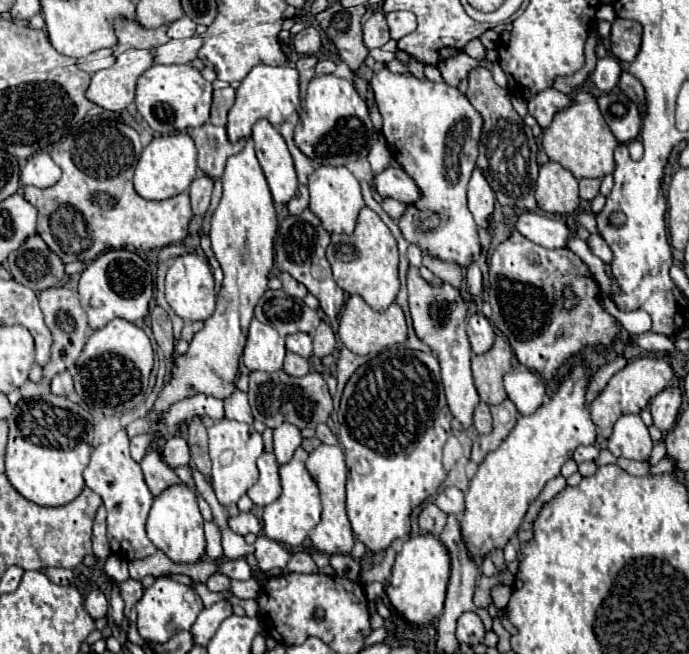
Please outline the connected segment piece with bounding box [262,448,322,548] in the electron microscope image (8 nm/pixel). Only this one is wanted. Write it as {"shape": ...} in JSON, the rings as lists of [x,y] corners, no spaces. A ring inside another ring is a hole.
{"shape":[[[298,448],[292,456],[292,460],[284,466],[280,466],[280,480],[282,480],[282,494],[276,502],[268,504],[264,508],[262,514],[262,530],[270,540],[276,540],[280,544],[286,544],[290,548],[296,548],[300,544],[304,544],[304,540],[308,538],[308,532],[320,522],[320,512],[322,512],[322,504],[320,504],[320,492],[318,486],[314,484],[312,476],[306,472],[304,468],[304,448]]]}

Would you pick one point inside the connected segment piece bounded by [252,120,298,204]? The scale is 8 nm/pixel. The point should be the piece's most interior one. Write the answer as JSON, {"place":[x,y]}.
{"place":[272,152]}

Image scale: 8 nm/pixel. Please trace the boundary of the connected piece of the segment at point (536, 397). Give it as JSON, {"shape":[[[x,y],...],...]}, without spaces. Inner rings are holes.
{"shape":[[[508,372],[504,374],[504,388],[508,398],[516,404],[520,414],[534,414],[544,402],[544,380],[534,372]]]}

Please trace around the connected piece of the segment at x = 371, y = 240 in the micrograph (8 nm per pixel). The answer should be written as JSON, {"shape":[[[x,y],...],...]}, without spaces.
{"shape":[[[362,208],[352,234],[332,234],[326,258],[332,266],[334,282],[344,292],[358,294],[376,312],[384,312],[394,302],[400,290],[396,238],[374,210]]]}

